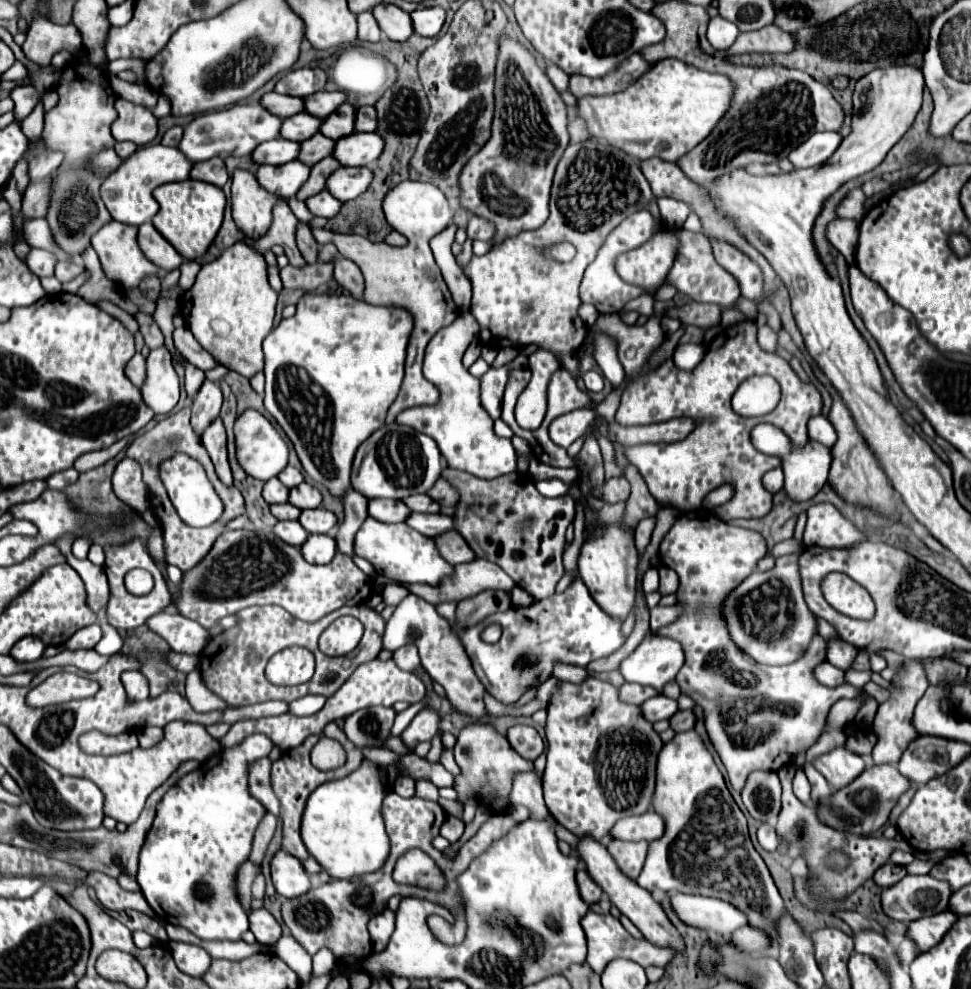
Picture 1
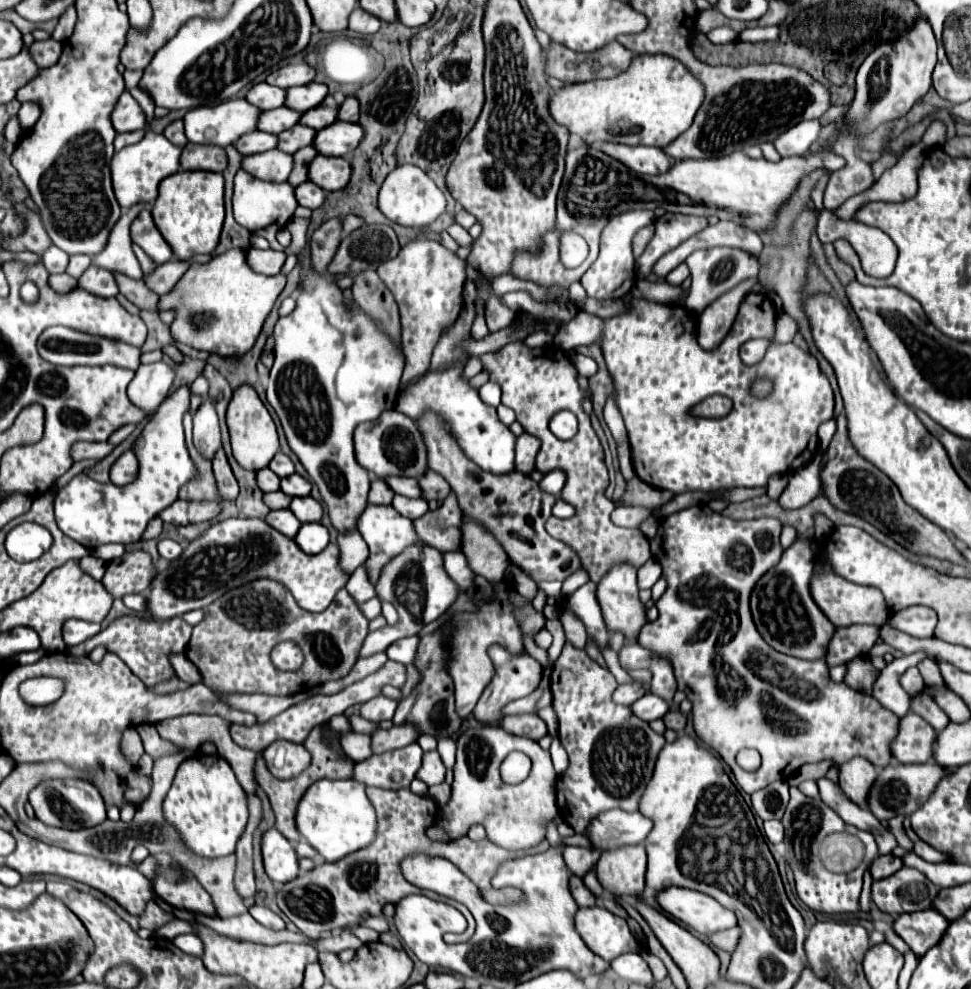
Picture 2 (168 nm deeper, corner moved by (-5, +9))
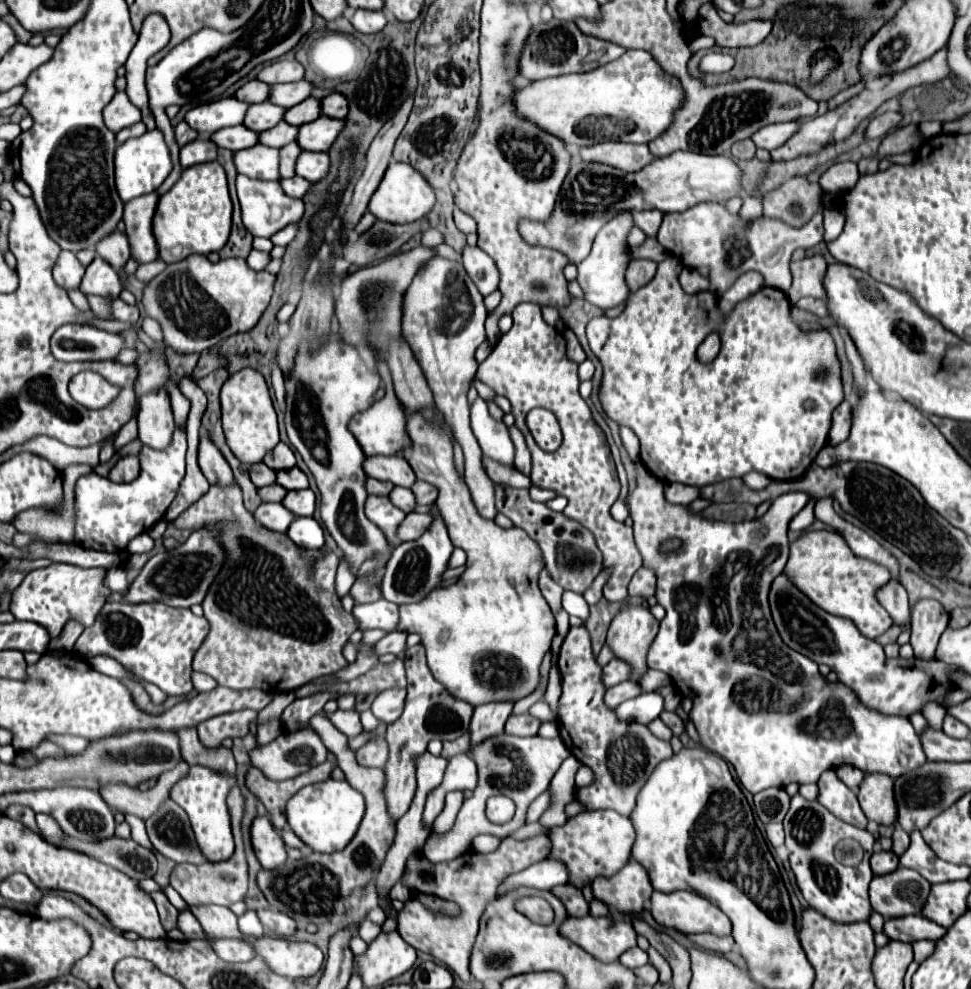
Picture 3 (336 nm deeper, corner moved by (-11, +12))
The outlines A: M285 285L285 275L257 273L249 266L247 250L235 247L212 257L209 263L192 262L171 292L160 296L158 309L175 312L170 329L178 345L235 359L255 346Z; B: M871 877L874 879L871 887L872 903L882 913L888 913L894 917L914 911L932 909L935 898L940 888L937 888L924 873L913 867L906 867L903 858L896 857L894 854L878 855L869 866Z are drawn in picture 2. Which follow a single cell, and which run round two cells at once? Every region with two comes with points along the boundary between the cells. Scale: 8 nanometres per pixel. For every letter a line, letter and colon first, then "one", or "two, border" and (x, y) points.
A: one
B: two, border (903, 867), (885, 878), (874, 880)

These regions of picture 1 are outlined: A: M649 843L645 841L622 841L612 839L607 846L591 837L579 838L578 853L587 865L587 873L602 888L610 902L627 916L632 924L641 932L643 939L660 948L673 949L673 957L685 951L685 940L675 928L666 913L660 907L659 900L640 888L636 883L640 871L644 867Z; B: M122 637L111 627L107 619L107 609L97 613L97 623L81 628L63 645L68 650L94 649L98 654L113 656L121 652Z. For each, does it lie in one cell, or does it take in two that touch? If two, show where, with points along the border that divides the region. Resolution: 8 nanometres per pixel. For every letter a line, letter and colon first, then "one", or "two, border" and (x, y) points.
A: two, border (607, 846), (607, 852), (613, 862), (628, 877), (635, 881)
B: two, border (97, 622), (102, 634), (94, 648)

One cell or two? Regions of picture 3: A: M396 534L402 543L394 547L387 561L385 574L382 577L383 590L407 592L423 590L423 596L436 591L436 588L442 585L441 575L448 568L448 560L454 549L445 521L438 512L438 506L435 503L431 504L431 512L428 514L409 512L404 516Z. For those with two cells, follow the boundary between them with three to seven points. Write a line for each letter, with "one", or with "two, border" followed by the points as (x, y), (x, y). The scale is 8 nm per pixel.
A: two, border (429, 513), (432, 522), (428, 527), (414, 540), (402, 543)

